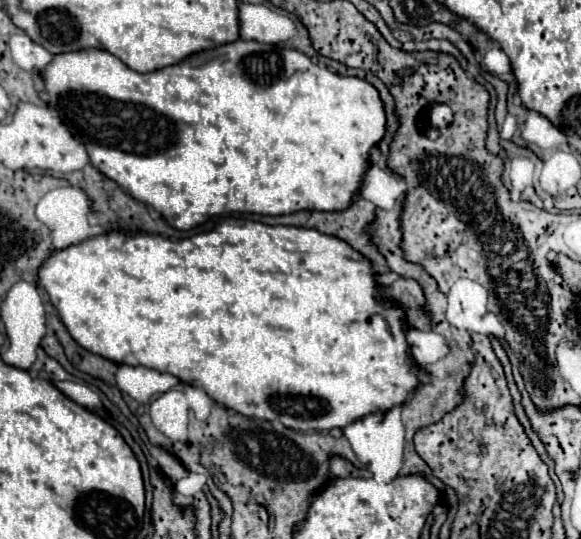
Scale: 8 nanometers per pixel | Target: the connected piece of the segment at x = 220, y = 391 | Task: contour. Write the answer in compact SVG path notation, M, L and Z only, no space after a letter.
M222 218L212 232L202 232L186 240L166 240L156 234L136 232L134 236L126 236L122 232L114 232L110 236L98 236L86 240L76 246L68 246L60 252L54 252L46 264L38 272L40 286L48 292L50 302L56 310L60 310L60 320L68 328L70 336L88 352L94 352L106 360L128 366L146 366L158 372L168 372L182 382L188 382L196 388L202 388L212 400L218 404L236 410L248 418L262 420L280 420L284 426L300 432L308 430L332 430L344 428L350 422L364 418L374 412L388 412L394 406L402 406L408 396L418 386L418 374L422 376L422 368L410 354L410 346L406 342L408 320L406 310L388 298L378 298L378 276L374 272L372 262L354 250L348 242L322 234L314 228L300 226L266 226L262 222L238 220L238 218Z

